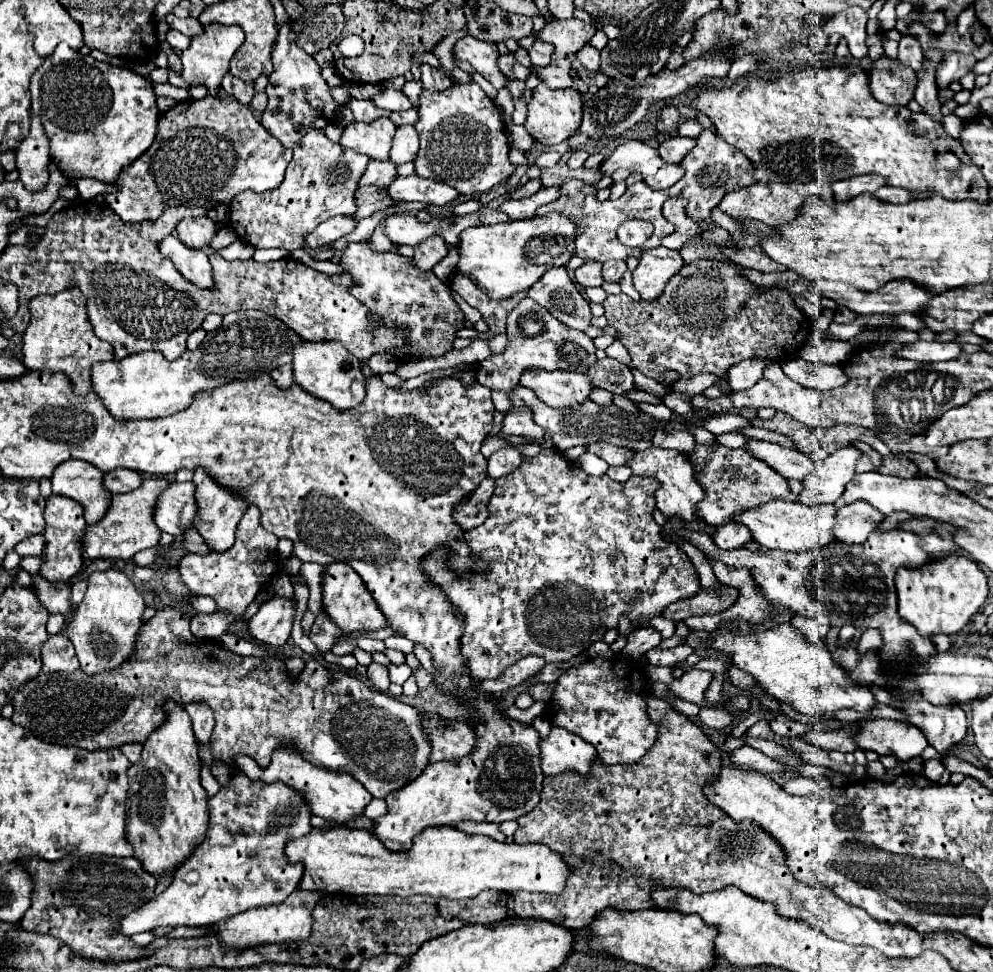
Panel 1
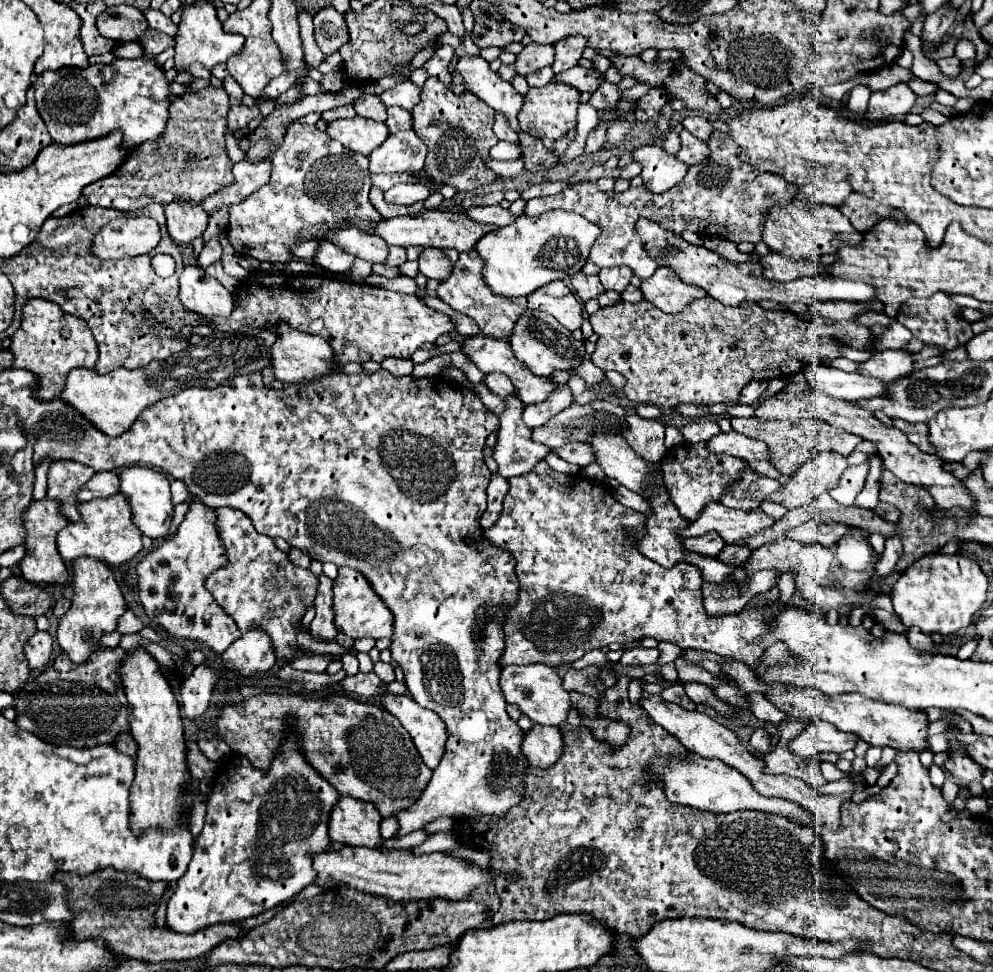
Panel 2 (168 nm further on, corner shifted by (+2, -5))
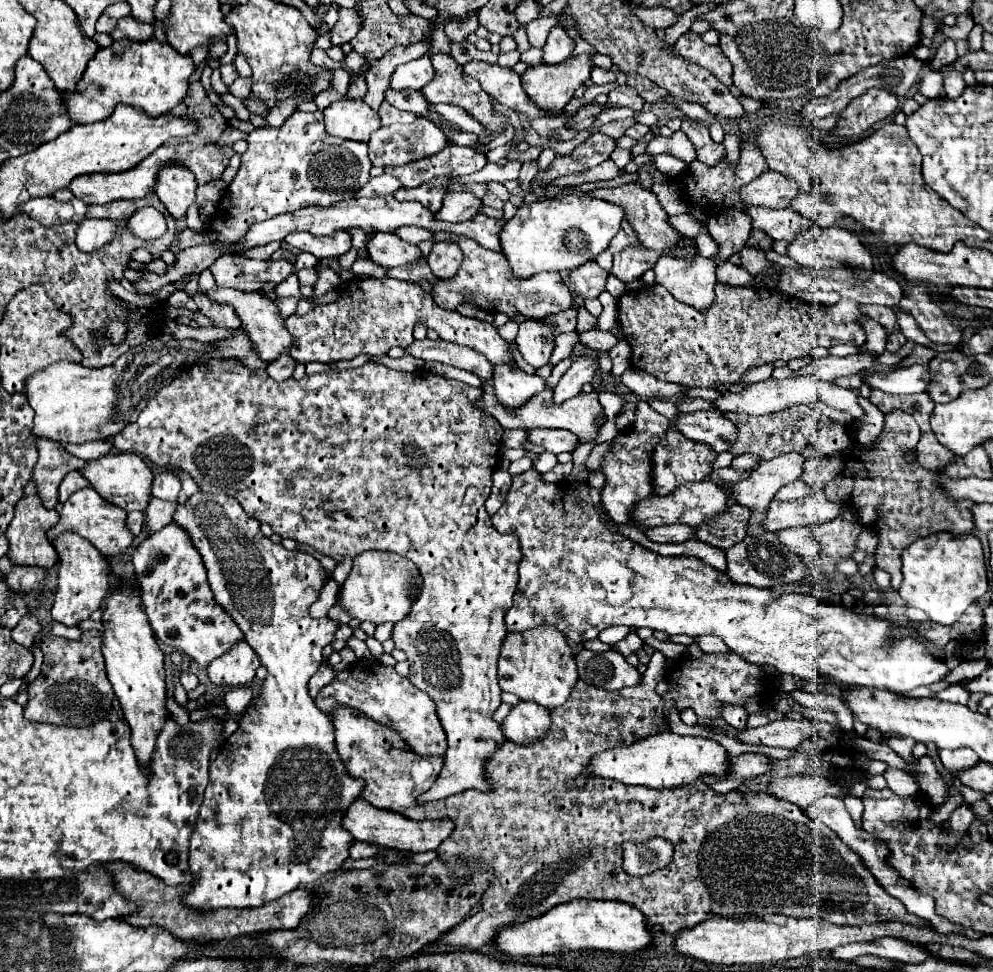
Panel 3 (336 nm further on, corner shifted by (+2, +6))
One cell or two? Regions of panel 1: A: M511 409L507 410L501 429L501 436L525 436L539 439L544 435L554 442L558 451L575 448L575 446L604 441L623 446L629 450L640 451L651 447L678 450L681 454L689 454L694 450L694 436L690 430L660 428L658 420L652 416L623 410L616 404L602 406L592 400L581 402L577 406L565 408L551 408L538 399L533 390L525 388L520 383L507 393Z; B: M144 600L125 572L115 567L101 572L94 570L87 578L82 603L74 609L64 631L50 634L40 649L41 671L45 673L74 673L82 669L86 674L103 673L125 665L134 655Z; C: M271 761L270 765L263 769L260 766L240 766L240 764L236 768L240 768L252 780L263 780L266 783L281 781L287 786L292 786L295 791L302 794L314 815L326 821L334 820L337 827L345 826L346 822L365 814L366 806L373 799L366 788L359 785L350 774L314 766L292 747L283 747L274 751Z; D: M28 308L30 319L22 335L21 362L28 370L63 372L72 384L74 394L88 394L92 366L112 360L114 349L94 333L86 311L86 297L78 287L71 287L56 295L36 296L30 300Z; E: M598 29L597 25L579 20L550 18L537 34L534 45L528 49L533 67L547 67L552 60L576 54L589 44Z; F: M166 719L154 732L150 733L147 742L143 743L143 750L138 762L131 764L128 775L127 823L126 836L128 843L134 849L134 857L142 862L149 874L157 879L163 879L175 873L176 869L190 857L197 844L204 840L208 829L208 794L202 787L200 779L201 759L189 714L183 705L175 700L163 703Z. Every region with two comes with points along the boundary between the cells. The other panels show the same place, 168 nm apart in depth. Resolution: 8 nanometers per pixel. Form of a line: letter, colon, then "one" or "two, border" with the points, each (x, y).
A: two, border (511, 408), (526, 406), (532, 413), (533, 421), (544, 430), (545, 434)
B: two, border (64, 631), (65, 636), (73, 646), (80, 668)
C: one
D: one
E: two, border (537, 39), (542, 39), (553, 46), (550, 57), (552, 59)
F: one

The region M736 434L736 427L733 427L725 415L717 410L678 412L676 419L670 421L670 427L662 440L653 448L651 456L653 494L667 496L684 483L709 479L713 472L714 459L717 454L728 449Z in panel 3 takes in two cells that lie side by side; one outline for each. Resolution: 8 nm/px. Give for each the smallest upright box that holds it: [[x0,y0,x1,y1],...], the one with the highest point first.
[[670,410,737,454],[652,427,717,496]]

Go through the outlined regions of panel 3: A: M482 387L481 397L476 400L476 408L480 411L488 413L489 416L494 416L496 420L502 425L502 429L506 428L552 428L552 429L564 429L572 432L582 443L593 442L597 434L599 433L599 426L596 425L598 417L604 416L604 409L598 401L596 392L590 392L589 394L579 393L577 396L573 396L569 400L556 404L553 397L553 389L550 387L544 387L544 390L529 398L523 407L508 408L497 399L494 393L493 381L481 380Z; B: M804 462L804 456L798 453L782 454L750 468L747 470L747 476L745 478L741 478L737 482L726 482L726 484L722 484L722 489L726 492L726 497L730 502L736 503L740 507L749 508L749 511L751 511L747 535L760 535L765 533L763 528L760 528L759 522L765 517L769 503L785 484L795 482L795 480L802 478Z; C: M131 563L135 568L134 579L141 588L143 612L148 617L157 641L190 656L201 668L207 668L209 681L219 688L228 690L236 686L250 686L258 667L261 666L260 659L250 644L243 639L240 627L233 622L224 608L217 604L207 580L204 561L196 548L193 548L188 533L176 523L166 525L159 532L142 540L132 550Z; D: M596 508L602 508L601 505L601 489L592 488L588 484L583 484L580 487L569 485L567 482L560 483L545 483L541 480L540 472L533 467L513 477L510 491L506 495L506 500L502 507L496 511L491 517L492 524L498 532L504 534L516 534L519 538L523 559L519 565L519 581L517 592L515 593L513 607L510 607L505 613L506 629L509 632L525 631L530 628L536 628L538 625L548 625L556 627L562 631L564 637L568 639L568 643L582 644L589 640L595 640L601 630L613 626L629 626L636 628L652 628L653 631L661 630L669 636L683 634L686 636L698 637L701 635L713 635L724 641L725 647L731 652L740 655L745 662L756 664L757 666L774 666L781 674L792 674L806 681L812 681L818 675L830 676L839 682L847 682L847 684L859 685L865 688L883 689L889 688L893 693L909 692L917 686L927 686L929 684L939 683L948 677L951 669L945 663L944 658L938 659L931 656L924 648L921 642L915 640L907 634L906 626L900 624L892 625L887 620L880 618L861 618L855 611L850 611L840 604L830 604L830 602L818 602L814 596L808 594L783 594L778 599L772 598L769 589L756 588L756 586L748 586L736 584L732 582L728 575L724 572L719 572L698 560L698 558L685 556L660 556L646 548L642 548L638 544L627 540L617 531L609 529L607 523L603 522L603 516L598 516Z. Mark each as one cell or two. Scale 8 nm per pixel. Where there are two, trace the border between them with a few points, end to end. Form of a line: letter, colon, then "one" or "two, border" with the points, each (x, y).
A: one
B: one
C: two, border (243, 639), (226, 653), (216, 657), (207, 667)
D: one

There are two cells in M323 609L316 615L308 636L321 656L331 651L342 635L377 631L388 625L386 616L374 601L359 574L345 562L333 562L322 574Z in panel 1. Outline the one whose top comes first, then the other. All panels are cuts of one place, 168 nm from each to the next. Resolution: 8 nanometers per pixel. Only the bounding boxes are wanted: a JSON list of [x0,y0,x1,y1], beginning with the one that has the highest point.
[[322,562,388,635],[308,609,343,656]]

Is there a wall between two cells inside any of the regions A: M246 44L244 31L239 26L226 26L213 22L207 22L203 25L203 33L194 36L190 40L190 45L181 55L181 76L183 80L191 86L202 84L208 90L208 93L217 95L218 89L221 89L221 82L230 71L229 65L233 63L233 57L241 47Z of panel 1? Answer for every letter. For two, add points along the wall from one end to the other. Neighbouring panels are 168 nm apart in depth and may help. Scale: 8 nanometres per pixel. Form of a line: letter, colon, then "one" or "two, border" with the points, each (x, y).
A: one

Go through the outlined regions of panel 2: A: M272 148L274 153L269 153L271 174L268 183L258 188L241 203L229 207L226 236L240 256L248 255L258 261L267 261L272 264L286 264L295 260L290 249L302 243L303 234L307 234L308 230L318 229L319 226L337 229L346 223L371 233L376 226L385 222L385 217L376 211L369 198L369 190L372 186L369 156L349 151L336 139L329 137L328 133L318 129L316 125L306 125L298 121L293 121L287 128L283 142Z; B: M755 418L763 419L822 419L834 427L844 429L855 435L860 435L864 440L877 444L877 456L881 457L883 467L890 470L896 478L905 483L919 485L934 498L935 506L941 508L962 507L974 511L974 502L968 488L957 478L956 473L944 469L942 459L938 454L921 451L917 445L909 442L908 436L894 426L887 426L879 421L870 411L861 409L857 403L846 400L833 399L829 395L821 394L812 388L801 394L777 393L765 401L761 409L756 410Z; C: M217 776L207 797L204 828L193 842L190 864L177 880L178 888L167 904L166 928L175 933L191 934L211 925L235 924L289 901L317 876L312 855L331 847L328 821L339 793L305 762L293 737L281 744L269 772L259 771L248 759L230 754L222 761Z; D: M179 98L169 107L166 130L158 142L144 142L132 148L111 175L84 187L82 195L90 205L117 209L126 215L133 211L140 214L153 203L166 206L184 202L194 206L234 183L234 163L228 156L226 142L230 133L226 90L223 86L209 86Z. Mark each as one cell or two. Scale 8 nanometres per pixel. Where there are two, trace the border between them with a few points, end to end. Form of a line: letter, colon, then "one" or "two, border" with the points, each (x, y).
A: one
B: one
C: one
D: one

